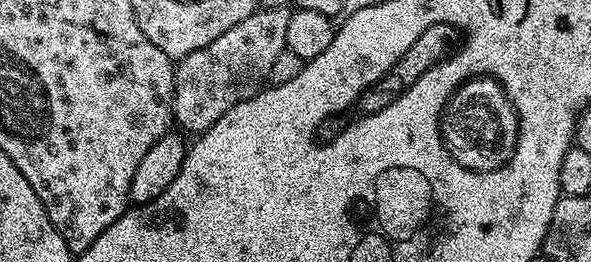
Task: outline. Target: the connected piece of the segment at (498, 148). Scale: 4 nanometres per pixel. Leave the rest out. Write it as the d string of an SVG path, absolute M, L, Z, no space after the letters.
M482 76L471 78L457 87L457 91L449 98L449 103L441 111L441 138L445 142L447 152L456 162L463 164L468 170L497 170L513 159L513 150L517 146L517 112L509 95L501 88L495 78Z

